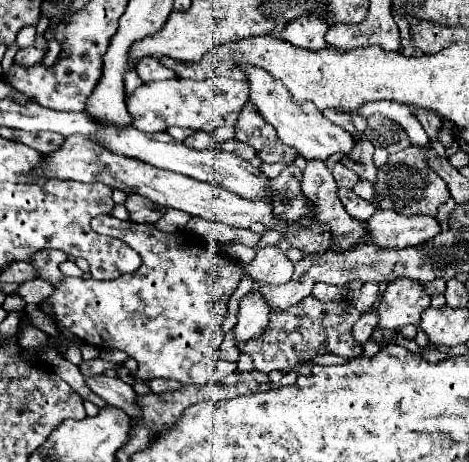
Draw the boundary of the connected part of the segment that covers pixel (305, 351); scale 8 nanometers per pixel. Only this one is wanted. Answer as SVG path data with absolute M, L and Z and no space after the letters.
M310 295L306 297L306 301L300 301L294 309L272 311L270 323L266 325L264 333L256 339L250 339L248 343L240 343L238 349L252 355L254 367L264 373L270 373L274 369L284 373L294 371L296 363L312 361L314 357L326 353L334 353L348 359L360 357L362 345L358 345L358 349L352 349L354 347L352 325L358 321L360 315L362 313L358 313L358 309L354 309L354 305L348 301L322 303Z

